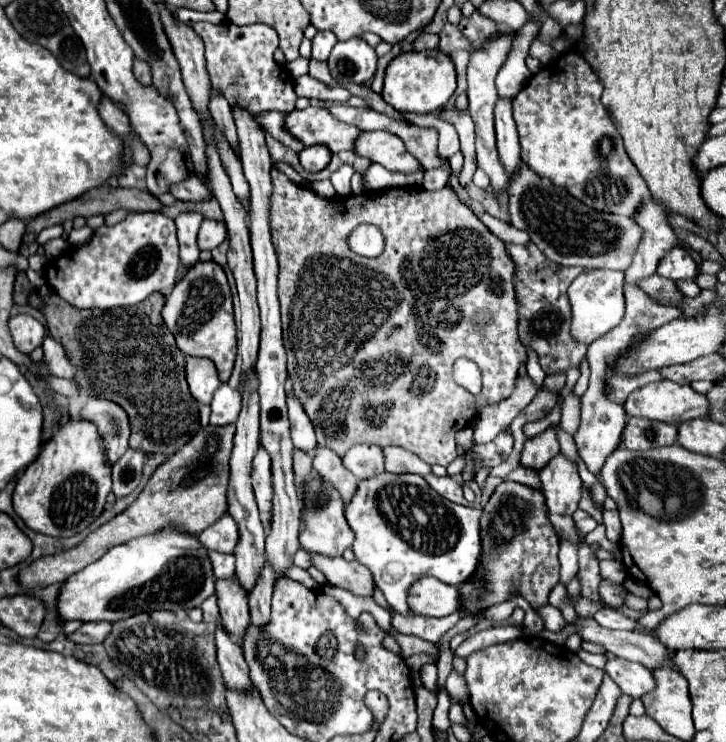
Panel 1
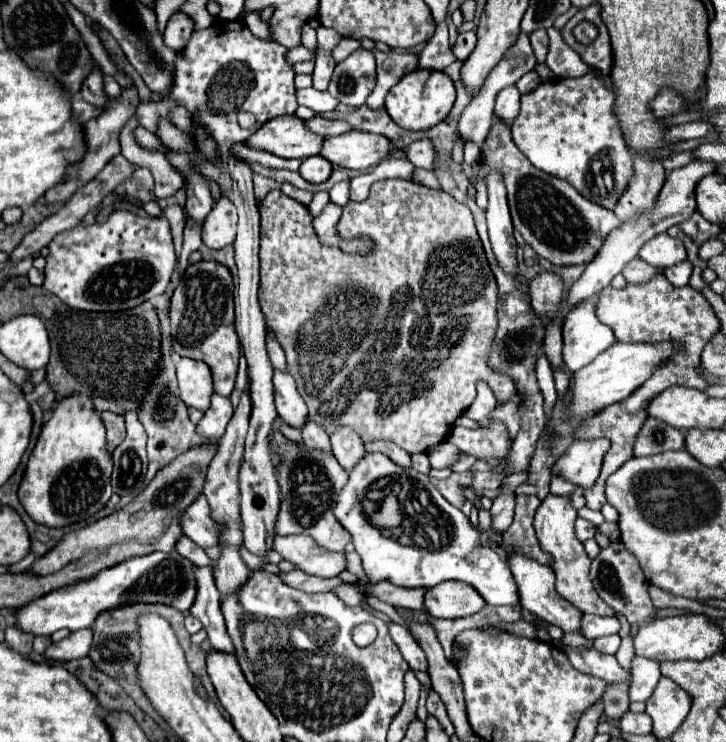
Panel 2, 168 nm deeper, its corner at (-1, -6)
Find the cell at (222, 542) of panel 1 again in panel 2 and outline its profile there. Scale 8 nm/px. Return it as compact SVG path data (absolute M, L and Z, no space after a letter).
M199 497L181 517L181 527L191 541L195 541L199 547L209 549L221 543L221 523L217 523L211 515L209 503L205 497Z

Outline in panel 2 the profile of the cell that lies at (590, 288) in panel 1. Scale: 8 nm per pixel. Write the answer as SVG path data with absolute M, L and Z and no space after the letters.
M585 299L569 309L563 321L563 361L569 371L579 371L615 343L613 329L597 319L595 299Z

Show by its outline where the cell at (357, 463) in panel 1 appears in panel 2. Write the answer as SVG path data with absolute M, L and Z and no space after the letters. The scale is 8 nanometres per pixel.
M337 429L337 433L331 435L331 445L335 459L345 471L351 471L367 455L363 441L353 429Z

